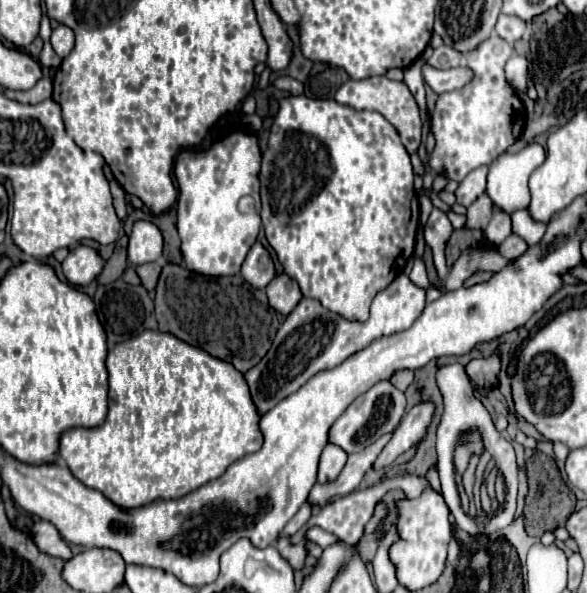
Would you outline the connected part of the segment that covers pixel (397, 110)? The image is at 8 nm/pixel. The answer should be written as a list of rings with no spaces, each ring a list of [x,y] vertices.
[[[369,77],[369,79],[361,79],[361,81],[347,81],[339,87],[339,91],[335,93],[335,101],[341,105],[347,105],[355,111],[377,111],[381,113],[399,133],[401,143],[405,145],[407,153],[413,155],[417,153],[419,145],[421,145],[421,133],[423,133],[423,123],[421,123],[421,111],[419,105],[415,101],[415,97],[411,95],[409,87],[405,83],[399,81],[391,81],[387,77]]]

